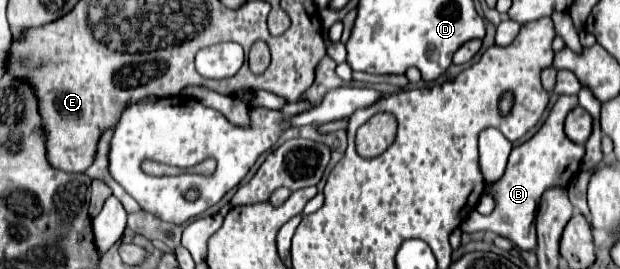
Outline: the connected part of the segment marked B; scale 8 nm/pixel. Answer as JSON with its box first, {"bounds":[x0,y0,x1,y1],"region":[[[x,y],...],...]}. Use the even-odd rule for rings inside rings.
{"bounds":[461,96,585,250],"region":[[[561,96],[557,100],[557,104],[553,106],[545,124],[539,128],[539,132],[531,140],[527,140],[511,150],[505,174],[495,184],[491,184],[487,190],[487,194],[491,194],[495,198],[495,210],[489,216],[471,212],[469,218],[461,224],[463,232],[491,230],[499,236],[513,240],[517,244],[517,248],[521,248],[521,250],[533,250],[536,247],[536,212],[543,192],[549,186],[553,186],[553,182],[561,182],[563,186],[569,184],[575,178],[575,174],[579,172],[583,154],[585,154],[585,148],[581,144],[567,140],[567,136],[563,132],[565,116],[575,106],[577,106],[577,96]]]}

